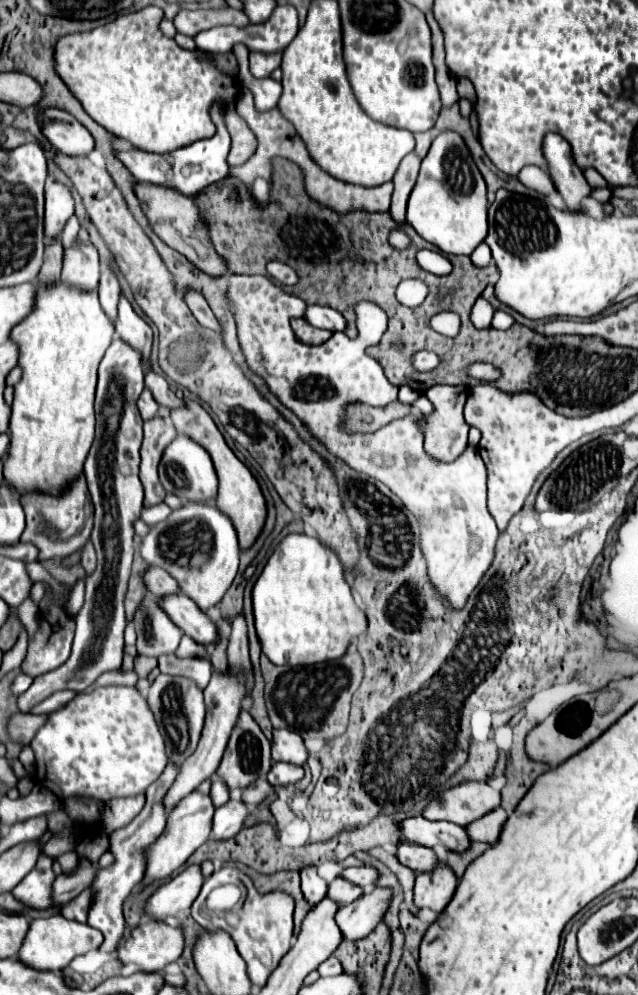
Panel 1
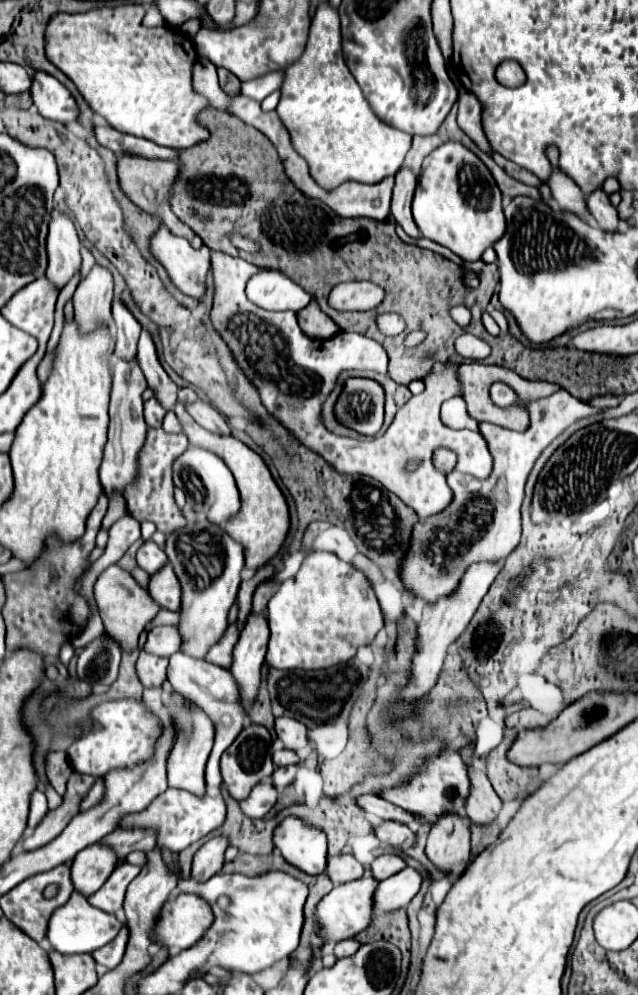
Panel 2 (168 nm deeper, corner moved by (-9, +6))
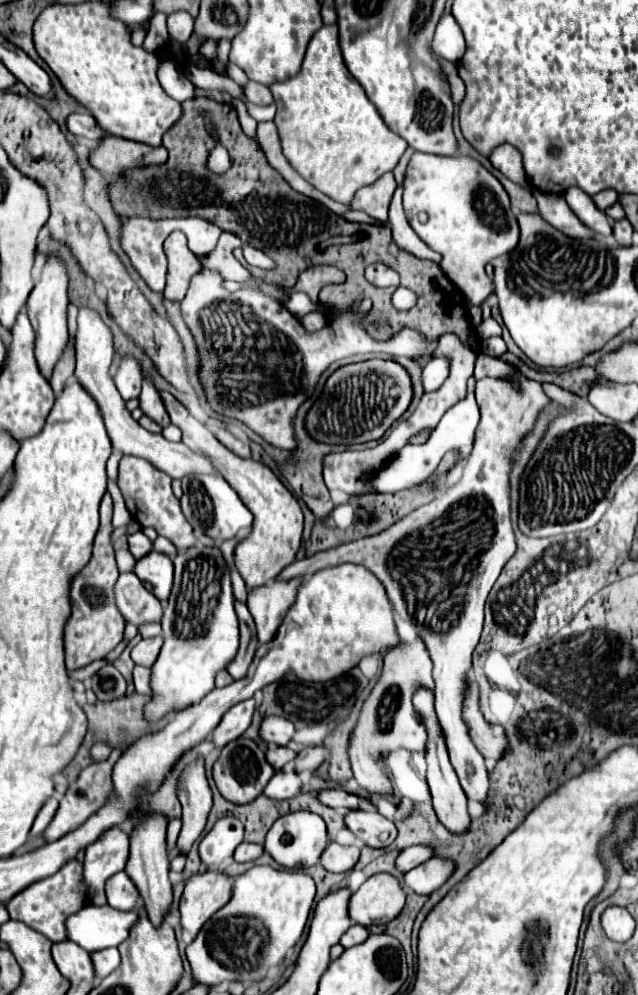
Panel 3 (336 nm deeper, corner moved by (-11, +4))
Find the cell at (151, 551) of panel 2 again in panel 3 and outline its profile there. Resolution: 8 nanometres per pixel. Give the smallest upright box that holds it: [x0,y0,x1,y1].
[127,532,151,558]

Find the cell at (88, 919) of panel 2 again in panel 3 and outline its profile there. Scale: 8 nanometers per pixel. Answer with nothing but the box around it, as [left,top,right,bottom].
[67,904,139,952]

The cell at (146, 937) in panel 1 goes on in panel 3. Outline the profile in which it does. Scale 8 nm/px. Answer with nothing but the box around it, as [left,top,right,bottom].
[179,872,233,936]

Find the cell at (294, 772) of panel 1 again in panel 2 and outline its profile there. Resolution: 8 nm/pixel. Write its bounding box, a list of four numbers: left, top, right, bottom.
[273,750,299,766]

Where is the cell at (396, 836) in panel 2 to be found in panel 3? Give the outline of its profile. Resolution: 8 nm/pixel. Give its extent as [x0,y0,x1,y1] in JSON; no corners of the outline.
[345,810,397,848]

